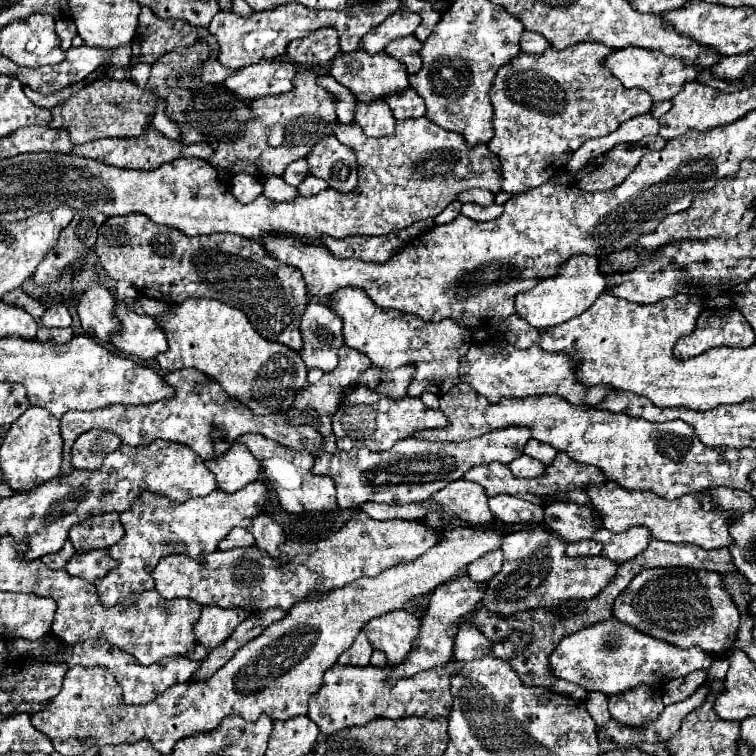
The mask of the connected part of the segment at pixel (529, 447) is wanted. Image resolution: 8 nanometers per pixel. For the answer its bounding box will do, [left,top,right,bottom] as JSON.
[525,439,557,465]

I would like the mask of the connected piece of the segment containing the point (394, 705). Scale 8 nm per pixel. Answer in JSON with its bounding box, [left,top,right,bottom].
[309,659,461,735]

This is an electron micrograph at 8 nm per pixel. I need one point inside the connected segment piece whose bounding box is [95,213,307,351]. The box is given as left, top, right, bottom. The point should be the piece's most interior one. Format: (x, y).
(162, 263)

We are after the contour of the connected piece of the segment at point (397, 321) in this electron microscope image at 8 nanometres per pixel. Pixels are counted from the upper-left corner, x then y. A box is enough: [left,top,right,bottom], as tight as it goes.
[329,287,473,397]

